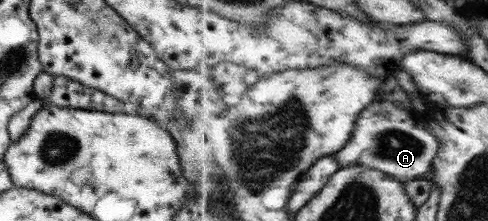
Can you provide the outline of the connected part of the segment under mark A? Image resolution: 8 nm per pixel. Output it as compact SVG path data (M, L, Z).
M375 100L362 111L355 128L354 137L342 151L338 152L341 168L361 165L387 173L403 183L427 177L434 170L441 145L433 133L427 131L423 122L417 123L413 110L387 109L387 103Z

